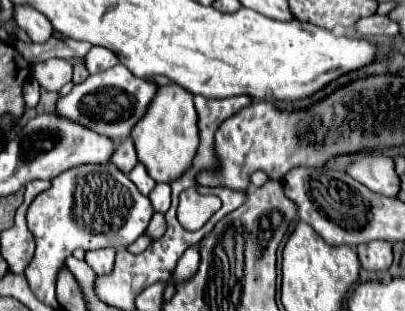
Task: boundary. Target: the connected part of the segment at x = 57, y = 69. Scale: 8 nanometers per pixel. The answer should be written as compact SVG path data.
M49 59L37 65L37 73L33 71L33 77L37 77L39 85L47 91L59 91L65 83L73 77L73 65L65 59Z

